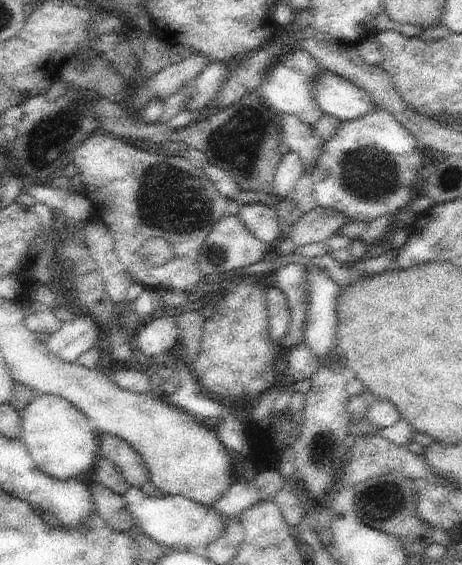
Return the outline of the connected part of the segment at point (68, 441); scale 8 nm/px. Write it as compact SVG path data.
M41 394L25 406L21 412L19 442L23 442L41 472L61 482L71 478L83 480L87 470L93 470L99 458L99 440L91 420L87 420L87 416L79 412L79 408L75 408L71 402L53 394Z

